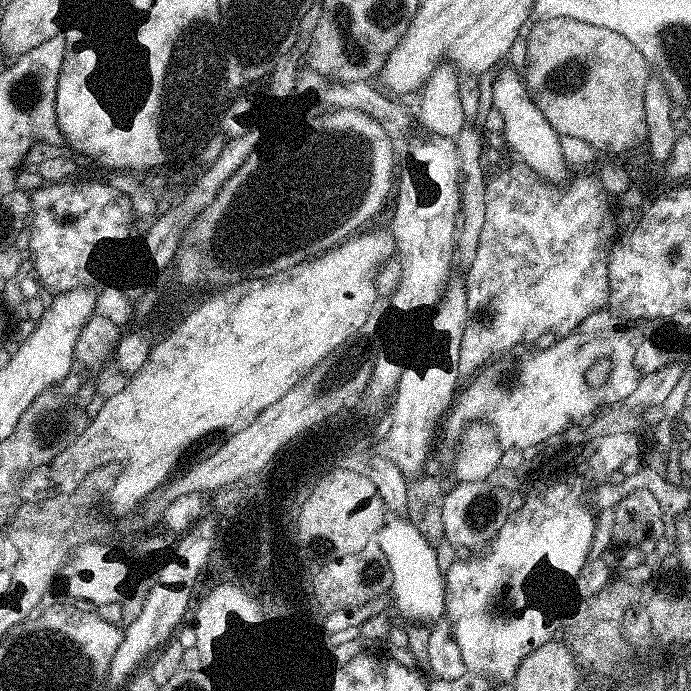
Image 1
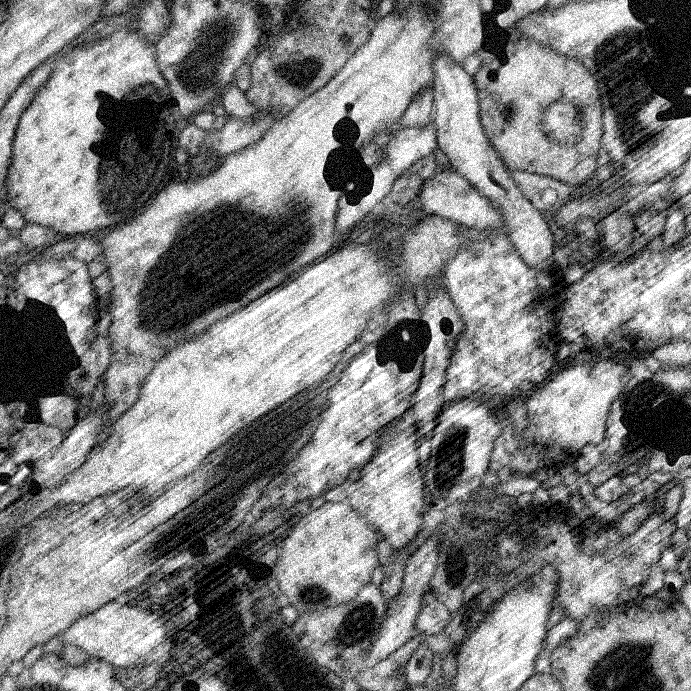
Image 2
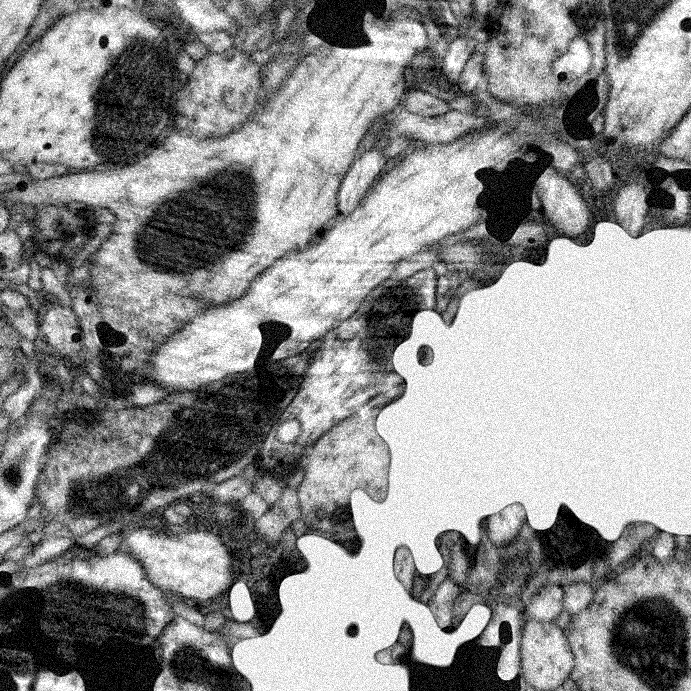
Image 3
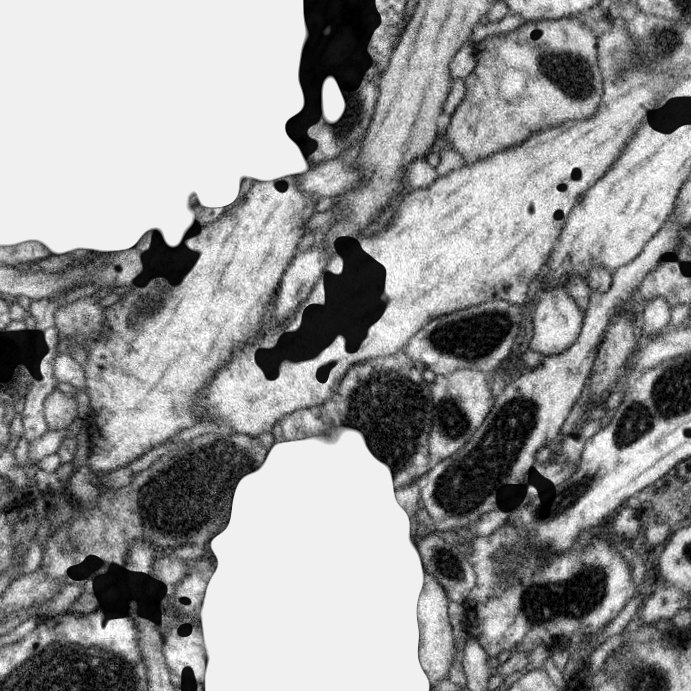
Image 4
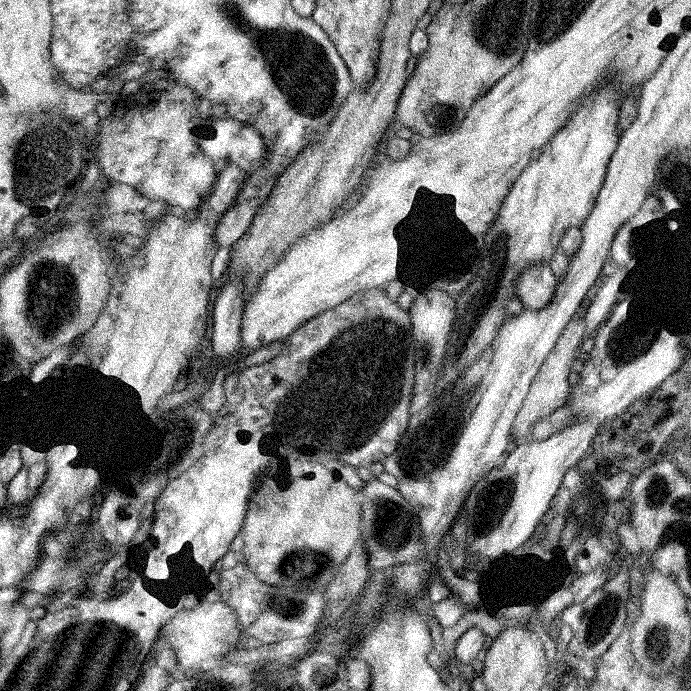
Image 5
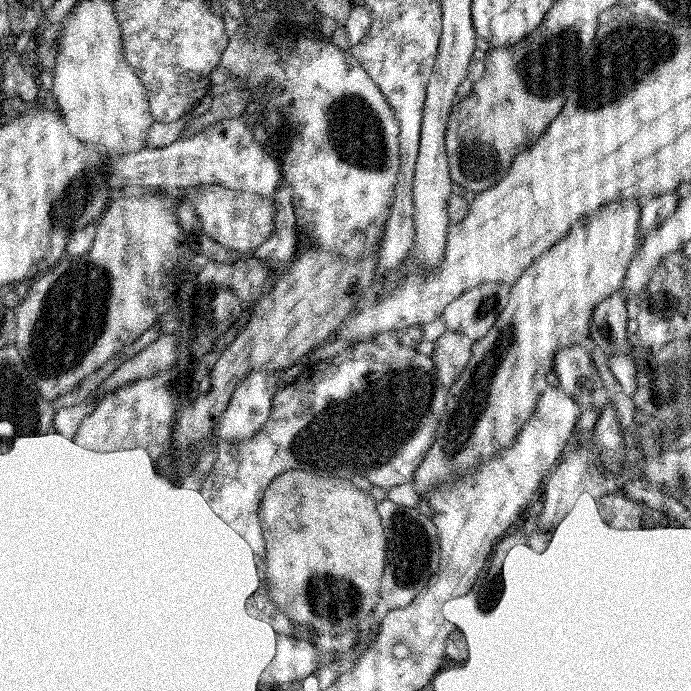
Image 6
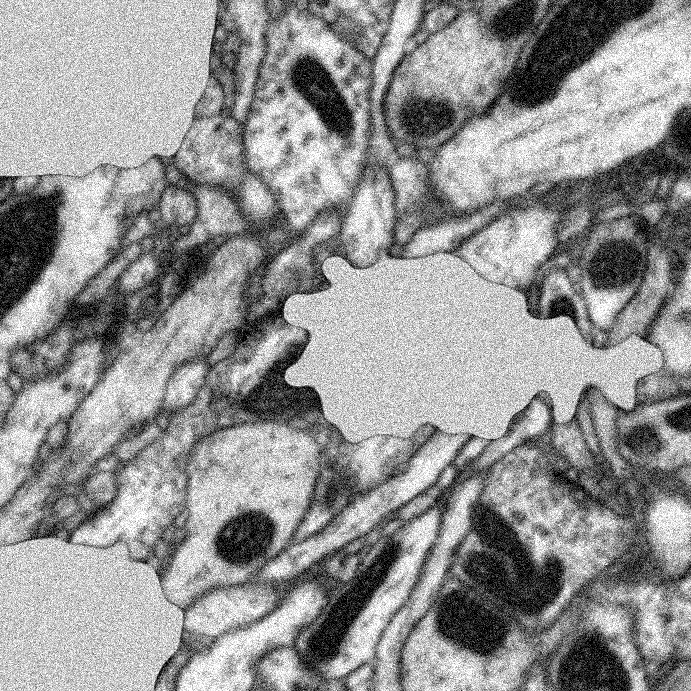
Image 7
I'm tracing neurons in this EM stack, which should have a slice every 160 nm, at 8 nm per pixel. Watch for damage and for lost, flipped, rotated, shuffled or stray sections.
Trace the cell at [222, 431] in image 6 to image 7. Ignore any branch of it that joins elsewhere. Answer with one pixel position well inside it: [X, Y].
[185, 384]

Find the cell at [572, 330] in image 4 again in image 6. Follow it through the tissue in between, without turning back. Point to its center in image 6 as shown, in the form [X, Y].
[574, 368]

